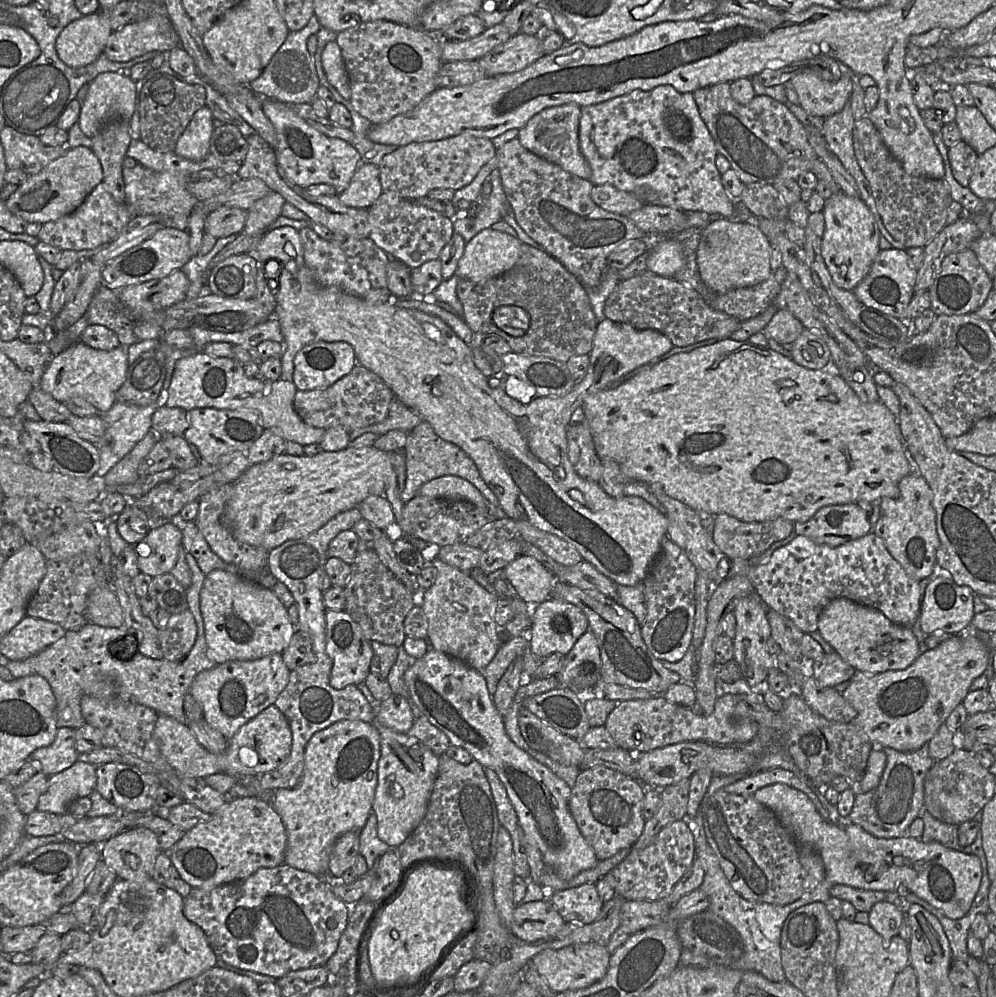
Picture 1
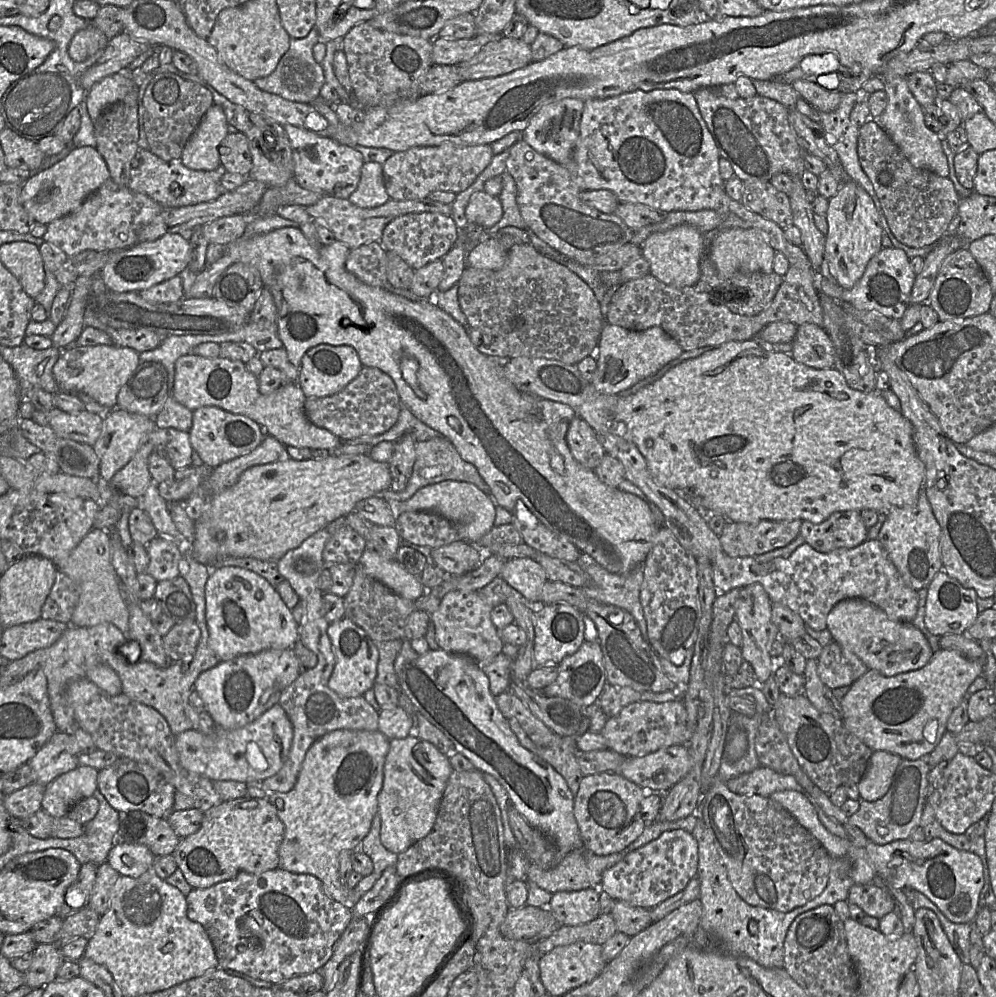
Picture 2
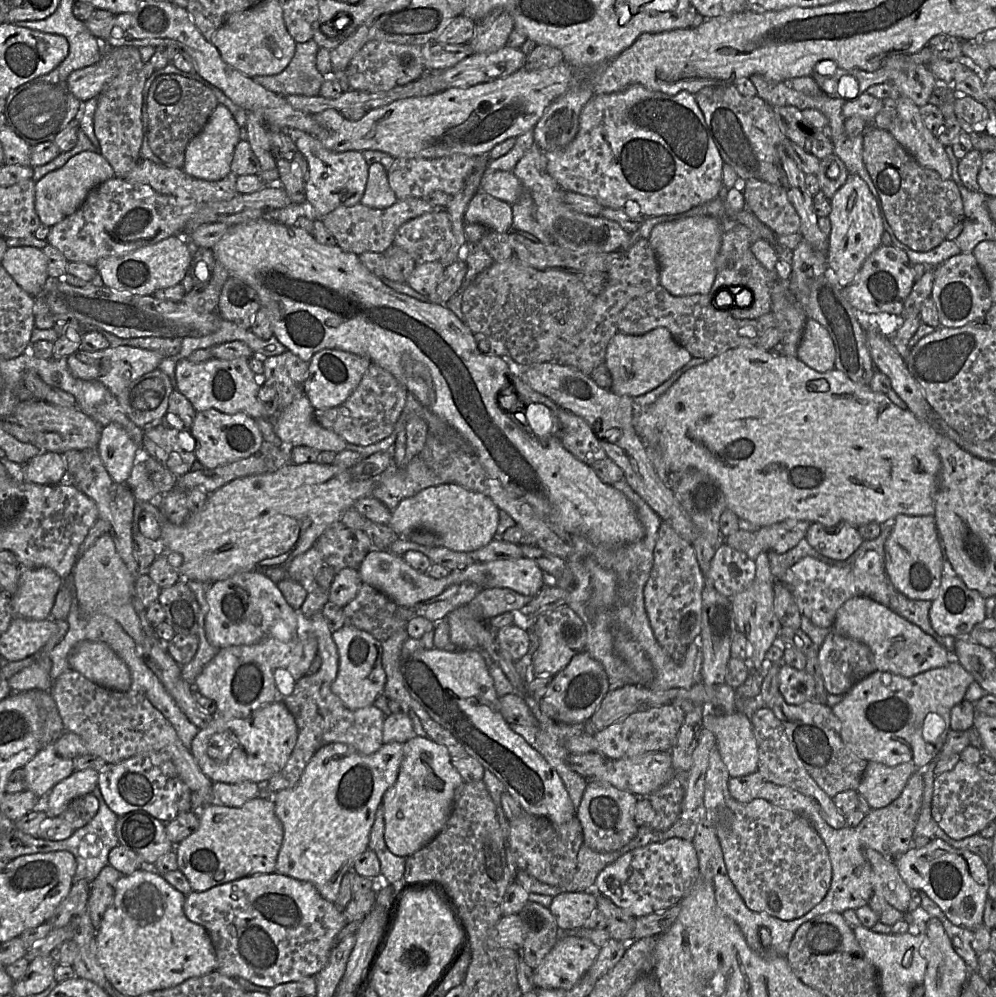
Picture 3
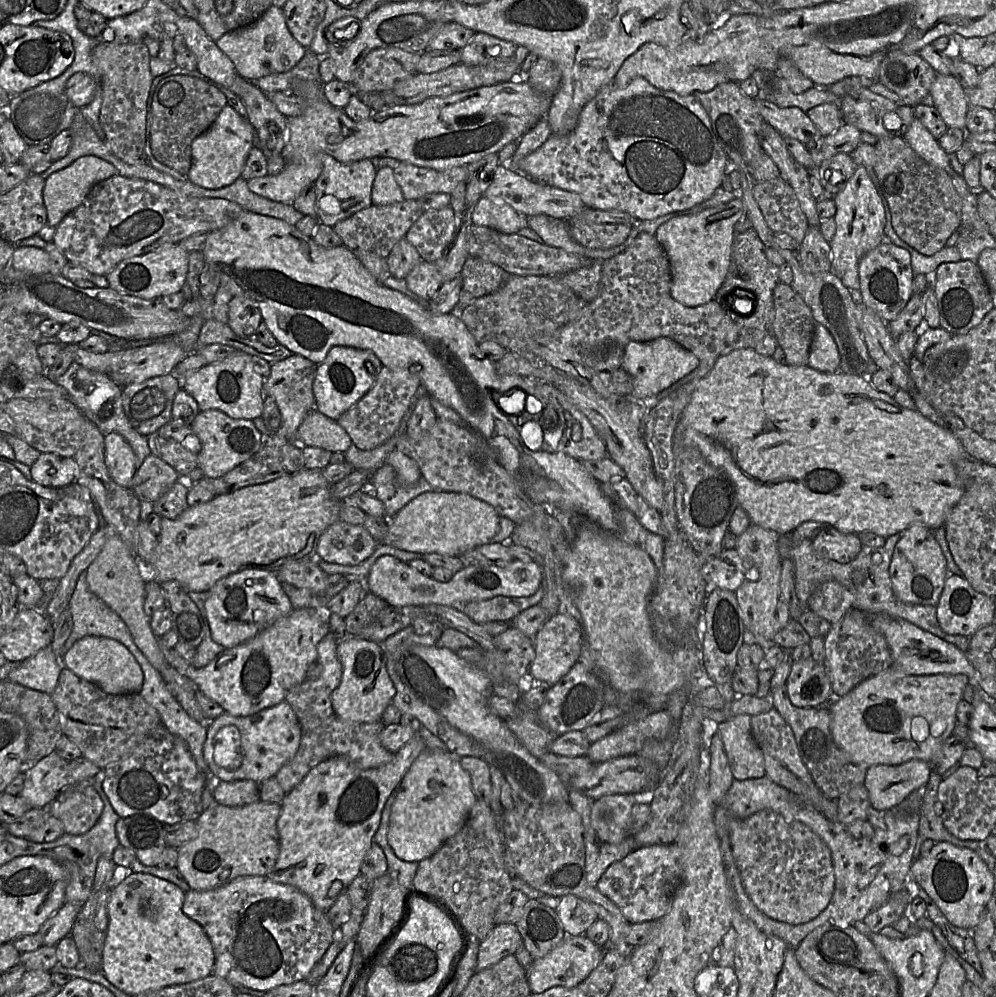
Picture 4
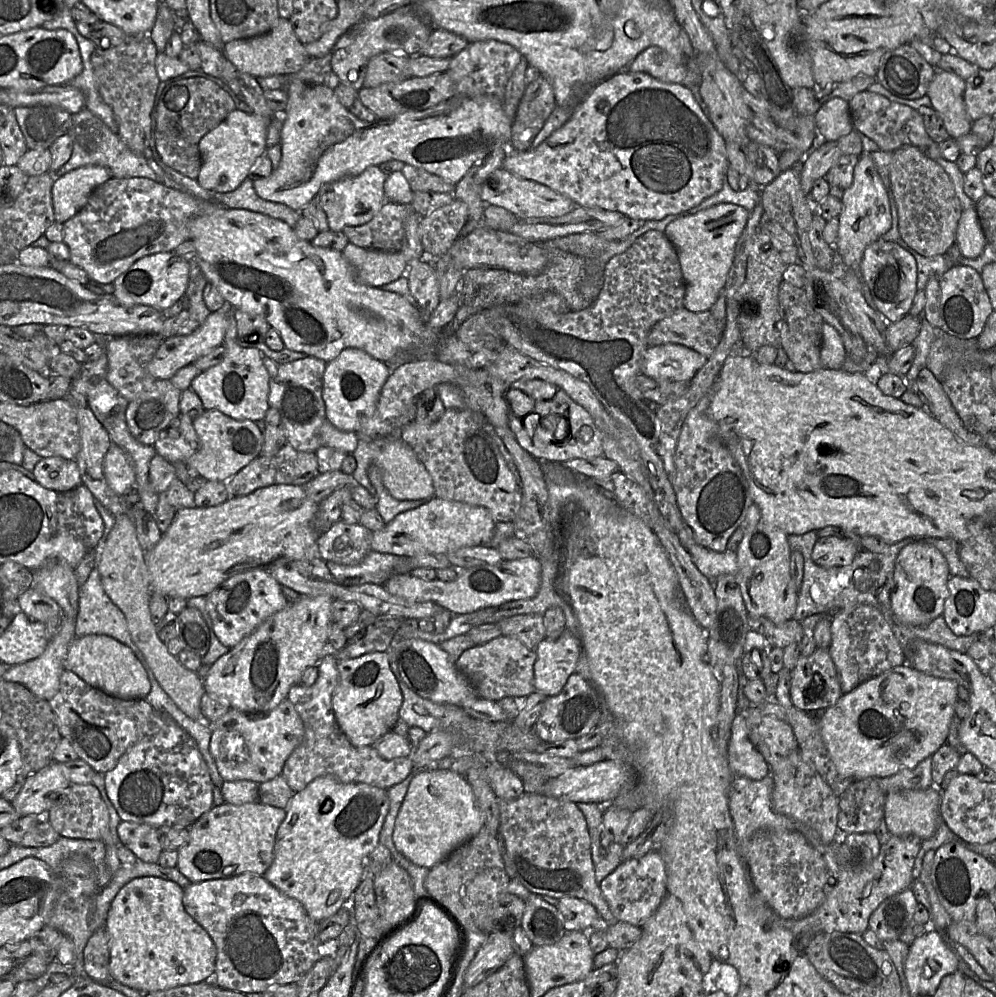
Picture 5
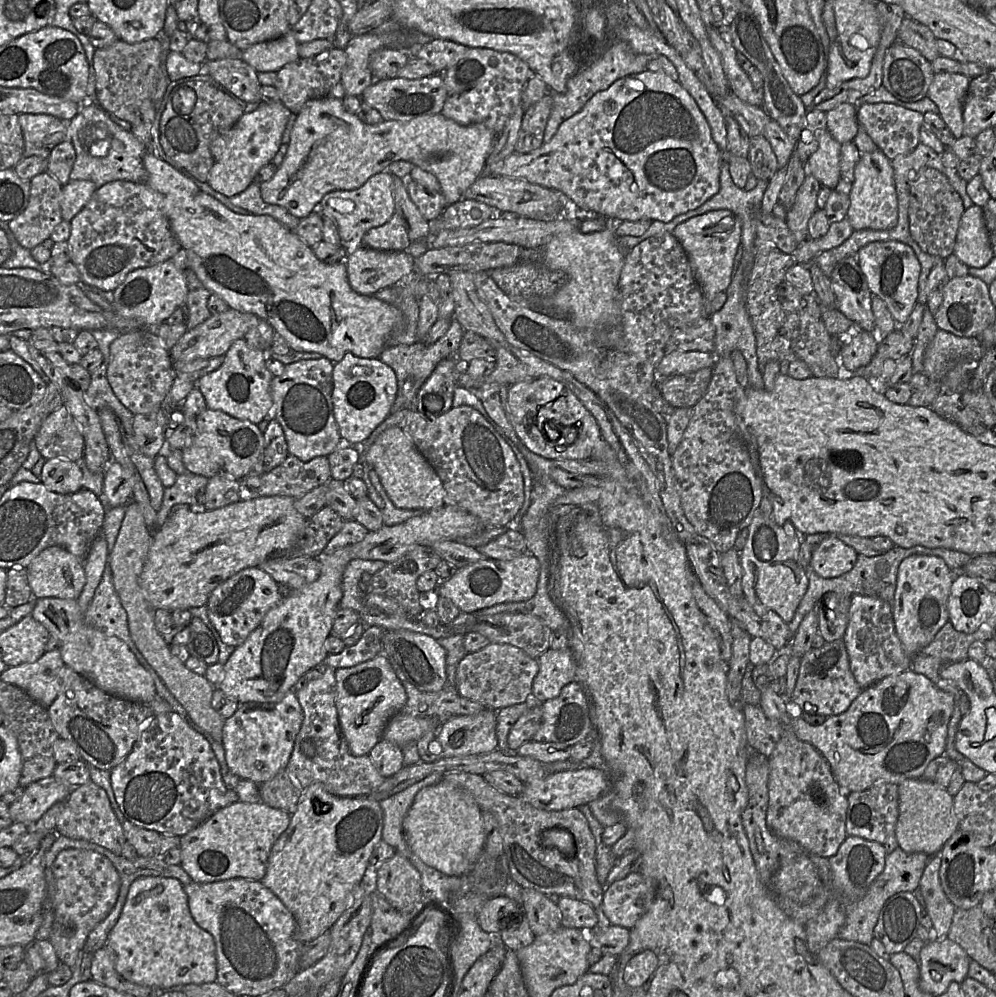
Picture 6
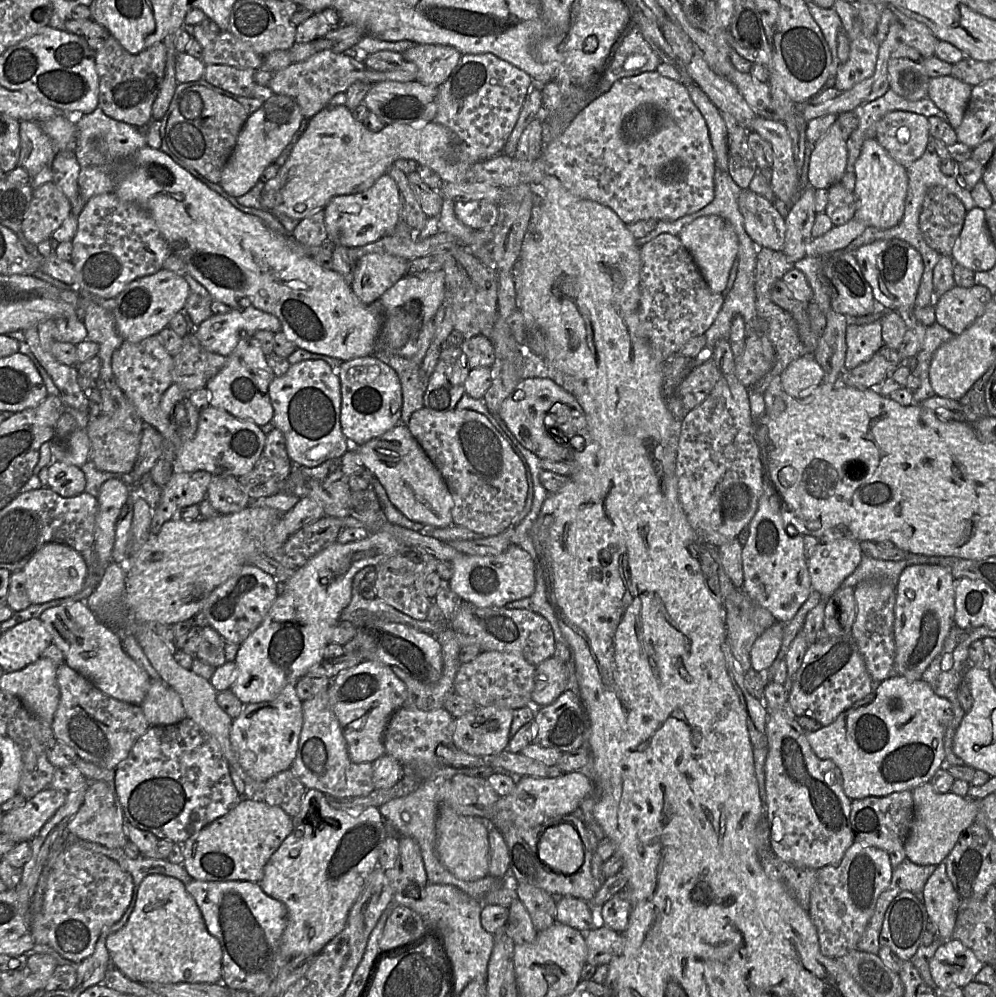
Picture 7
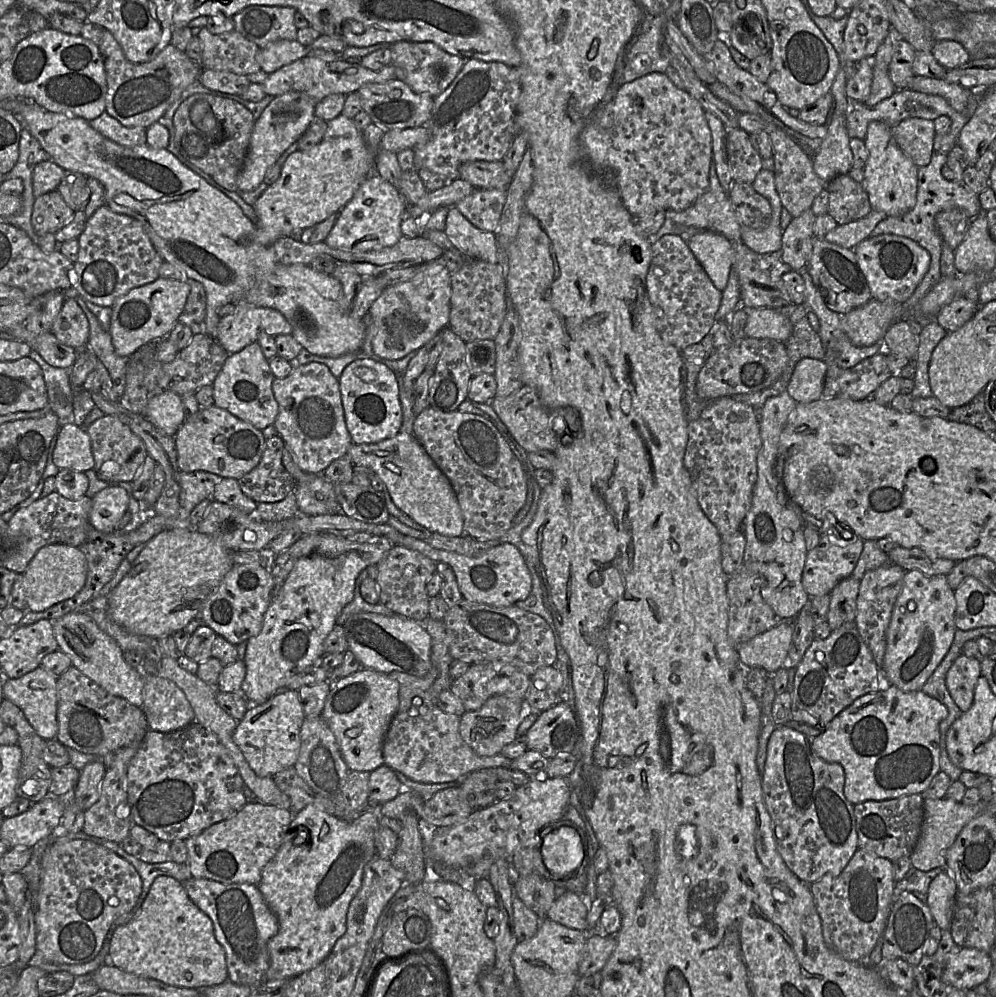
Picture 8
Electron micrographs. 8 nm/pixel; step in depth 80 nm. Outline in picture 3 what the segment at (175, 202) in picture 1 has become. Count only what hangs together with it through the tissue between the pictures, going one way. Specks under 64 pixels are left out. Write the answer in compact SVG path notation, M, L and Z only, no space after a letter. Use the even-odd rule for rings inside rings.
M143 158L138 160L136 166L125 179L131 183L149 185L157 193L172 196L181 205L189 205L200 202L228 201L235 198L240 194L236 188L237 177L236 174L231 172L221 180L206 181L190 176L184 171L184 168L179 169L165 164L160 165L147 158Z

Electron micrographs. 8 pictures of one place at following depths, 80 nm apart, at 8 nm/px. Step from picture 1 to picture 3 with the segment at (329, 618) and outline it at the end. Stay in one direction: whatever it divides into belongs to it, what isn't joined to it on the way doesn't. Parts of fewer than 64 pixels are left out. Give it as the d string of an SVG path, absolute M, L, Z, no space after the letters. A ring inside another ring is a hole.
M344 625L339 630L332 632L332 638L337 646L339 656L338 674L331 684L332 693L350 710L373 705L379 695L384 695L386 683L380 641L368 632L349 625Z

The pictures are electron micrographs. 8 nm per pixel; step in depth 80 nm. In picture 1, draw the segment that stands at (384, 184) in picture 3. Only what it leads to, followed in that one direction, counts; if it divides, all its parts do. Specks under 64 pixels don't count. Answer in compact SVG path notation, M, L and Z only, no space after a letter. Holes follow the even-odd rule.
M360 164L347 189L337 197L345 206L368 209L382 193L378 166Z

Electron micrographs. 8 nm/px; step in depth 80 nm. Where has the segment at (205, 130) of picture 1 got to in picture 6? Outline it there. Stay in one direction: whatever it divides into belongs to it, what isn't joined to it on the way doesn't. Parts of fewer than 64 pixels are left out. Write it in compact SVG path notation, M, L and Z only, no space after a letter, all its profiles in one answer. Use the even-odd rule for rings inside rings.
M282 102L260 103L256 110L244 113L227 134L213 142L211 152L215 163L210 170L207 183L227 197L246 190L255 180L259 170L271 163L280 149L291 116L291 111Z

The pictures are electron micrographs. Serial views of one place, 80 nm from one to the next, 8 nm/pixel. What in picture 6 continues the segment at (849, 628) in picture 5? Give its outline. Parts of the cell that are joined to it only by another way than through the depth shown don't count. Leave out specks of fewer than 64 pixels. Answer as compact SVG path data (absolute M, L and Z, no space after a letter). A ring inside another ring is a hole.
M852 595L849 622L843 641L849 655L851 671L863 689L887 676L897 675L911 668L911 658L906 654L896 633L892 603L880 598Z

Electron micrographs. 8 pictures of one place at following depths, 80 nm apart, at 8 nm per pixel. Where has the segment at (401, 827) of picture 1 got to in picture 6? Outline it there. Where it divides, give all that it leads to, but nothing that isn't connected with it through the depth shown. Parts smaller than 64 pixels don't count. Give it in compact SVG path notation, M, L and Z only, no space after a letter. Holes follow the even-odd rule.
M444 780L418 791L403 820L403 832L410 849L424 864L448 876L462 877L470 872L484 851L480 808L468 792Z

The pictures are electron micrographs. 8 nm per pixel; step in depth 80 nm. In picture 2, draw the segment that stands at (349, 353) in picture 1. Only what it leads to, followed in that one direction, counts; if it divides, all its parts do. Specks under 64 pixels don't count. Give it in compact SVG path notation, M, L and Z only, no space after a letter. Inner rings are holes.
M320 344L309 349L302 357L297 382L306 398L331 396L343 390L359 375L362 368L358 353L353 347Z

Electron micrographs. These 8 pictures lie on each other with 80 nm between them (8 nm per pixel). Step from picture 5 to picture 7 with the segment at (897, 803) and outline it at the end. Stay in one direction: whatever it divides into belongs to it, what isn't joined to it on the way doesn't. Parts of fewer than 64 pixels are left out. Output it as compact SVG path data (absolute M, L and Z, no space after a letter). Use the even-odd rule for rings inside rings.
M930 782L916 787L911 792L914 816L910 833L903 845L906 858L921 866L938 865L945 861L961 833L975 822L979 800L961 797L951 791L938 793Z

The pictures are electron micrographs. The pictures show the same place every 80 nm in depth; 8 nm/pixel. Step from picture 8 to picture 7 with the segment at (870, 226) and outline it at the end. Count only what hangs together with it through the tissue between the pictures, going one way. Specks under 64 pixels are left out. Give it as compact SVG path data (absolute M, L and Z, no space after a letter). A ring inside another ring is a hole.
M854 218L845 224L833 226L827 233L809 242L806 246L806 256L823 256L829 252L843 250L867 227L869 226Z

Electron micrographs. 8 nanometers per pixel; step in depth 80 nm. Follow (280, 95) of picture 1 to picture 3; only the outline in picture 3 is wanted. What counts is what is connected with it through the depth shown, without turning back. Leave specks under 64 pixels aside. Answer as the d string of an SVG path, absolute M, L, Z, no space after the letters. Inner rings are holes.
M313 38L297 43L292 60L282 72L252 79L265 89L281 96L319 96L321 86L326 80L326 76L320 73L316 66L319 48Z

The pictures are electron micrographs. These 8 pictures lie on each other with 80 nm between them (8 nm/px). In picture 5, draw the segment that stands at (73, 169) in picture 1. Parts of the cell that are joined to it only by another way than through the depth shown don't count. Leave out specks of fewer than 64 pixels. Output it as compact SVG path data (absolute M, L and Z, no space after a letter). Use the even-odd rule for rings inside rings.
M100 165L80 167L57 177L52 187L55 221L64 223L76 215L92 192L111 178L110 170Z

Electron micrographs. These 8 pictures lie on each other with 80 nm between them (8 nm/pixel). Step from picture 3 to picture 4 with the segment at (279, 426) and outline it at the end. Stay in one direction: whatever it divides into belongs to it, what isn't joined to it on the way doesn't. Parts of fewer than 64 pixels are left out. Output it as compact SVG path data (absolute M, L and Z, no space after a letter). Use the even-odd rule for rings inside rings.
M316 409L311 410L305 417L298 428L296 439L297 440L292 443L300 444L301 446L323 448L331 452L345 453L353 444L348 433L337 423L337 421L326 417Z

